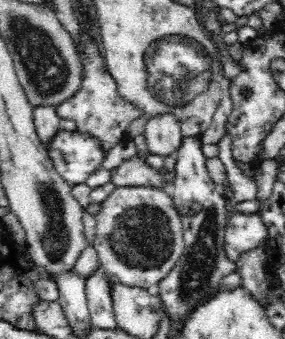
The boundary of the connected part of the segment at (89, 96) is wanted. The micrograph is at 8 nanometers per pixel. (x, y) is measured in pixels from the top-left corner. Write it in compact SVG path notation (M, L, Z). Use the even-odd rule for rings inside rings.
M88 37L85 42L85 52L86 55L82 56L85 67L82 87L80 91L74 95L74 97L70 97L69 99L66 99L66 101L59 103L57 105L57 112L61 118L74 120L77 123L77 129L83 129L83 131L87 131L88 133L95 135L103 143L103 148L109 150L114 147L120 139L125 139L127 137L125 133L128 125L134 119L138 117L140 118L141 113L140 110L136 110L136 108L132 107L132 105L124 103L124 100L121 100L118 96L114 80L112 80L112 76L110 76L108 70L106 70L105 61L99 56L97 46L91 37Z

